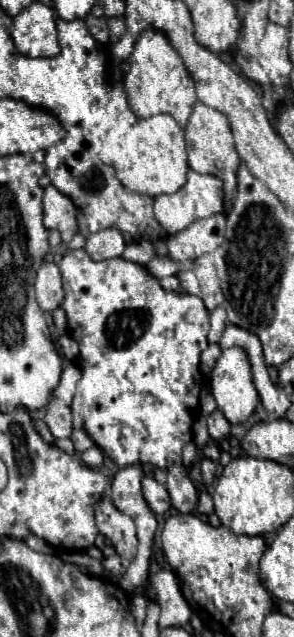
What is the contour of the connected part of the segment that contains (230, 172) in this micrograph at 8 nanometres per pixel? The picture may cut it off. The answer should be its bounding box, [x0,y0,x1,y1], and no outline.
[185,103,239,207]

